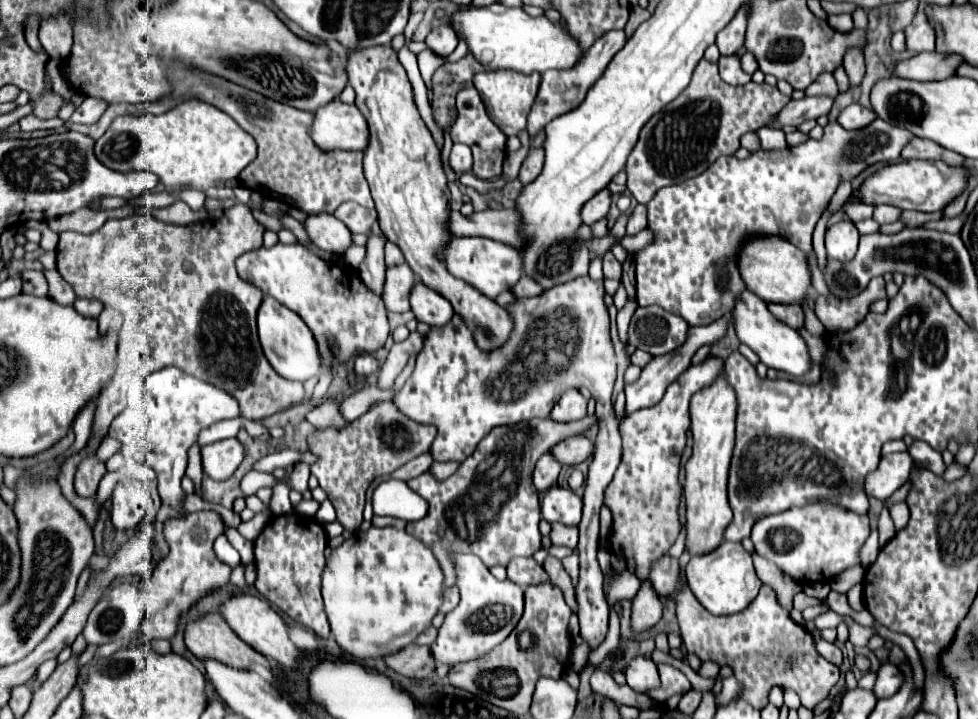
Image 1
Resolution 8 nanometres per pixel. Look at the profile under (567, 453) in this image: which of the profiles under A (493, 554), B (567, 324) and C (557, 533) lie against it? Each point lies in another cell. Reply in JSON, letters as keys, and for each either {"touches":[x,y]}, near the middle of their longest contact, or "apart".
{"A":{"touches":[567,437]},"B":{"touches":[593,450]},"C":"apart"}

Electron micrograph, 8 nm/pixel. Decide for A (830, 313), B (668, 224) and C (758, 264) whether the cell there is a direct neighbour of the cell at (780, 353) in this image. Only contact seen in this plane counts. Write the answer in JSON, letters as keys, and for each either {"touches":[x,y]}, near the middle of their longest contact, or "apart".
{"A":"apart","B":{"touches":[735,298]},"C":{"touches":[757,295]}}

